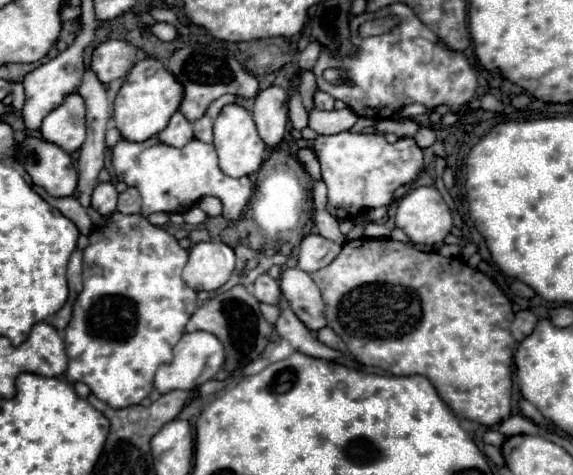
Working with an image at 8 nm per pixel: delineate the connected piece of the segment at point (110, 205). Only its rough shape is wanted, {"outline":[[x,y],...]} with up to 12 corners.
{"outline":[[98,183],[92,207],[108,217],[116,211],[118,191]]}

